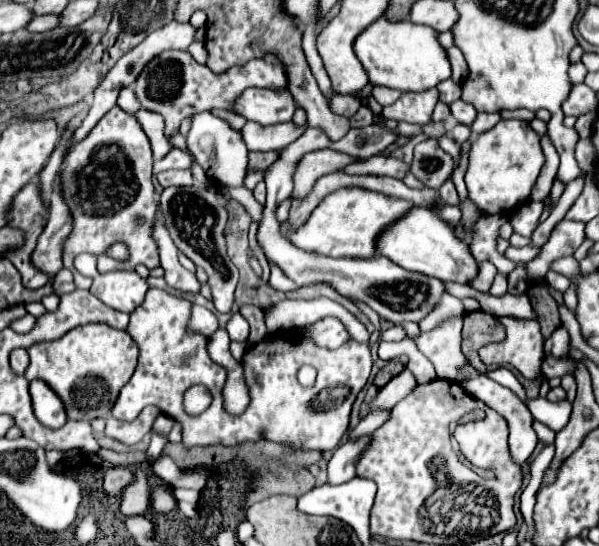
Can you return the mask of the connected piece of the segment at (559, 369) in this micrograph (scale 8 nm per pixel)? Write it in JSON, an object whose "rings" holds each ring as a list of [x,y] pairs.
{"rings":[[[563,357],[563,359],[545,359],[541,365],[541,371],[545,377],[561,377],[567,371],[575,371],[575,361],[571,357]]]}

